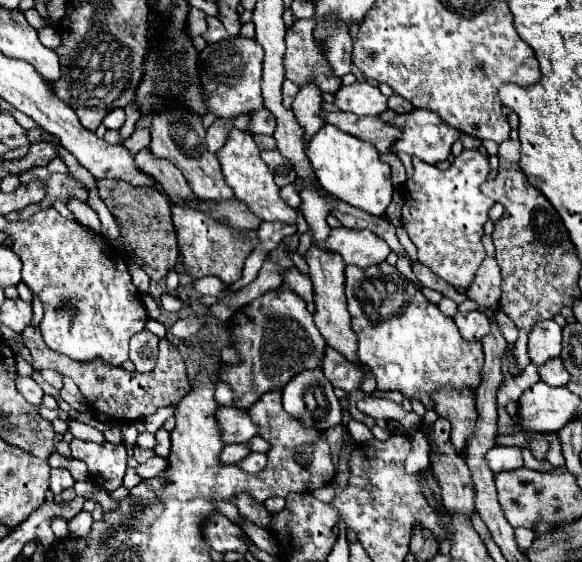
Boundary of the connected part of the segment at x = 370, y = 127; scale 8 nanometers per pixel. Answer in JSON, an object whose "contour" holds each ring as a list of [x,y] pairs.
{"contour":[[[335,112],[335,114],[323,114],[323,118],[329,124],[335,124],[337,128],[361,138],[361,140],[369,140],[375,144],[375,148],[379,150],[379,154],[387,154],[393,148],[393,142],[397,140],[397,136],[401,136],[401,130],[383,122],[379,116],[357,116],[357,114],[349,114],[349,112]]]}

